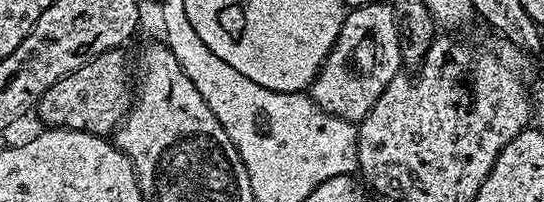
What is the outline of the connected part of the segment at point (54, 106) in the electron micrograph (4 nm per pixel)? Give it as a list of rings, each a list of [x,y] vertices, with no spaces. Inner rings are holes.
[[[119,48],[107,50],[81,68],[69,72],[69,76],[57,80],[57,84],[39,98],[37,115],[44,122],[42,125],[56,130],[83,130],[87,134],[110,135],[133,101],[129,89],[129,66],[123,63],[123,53]]]

